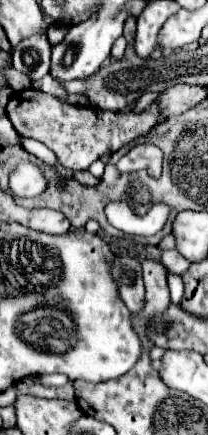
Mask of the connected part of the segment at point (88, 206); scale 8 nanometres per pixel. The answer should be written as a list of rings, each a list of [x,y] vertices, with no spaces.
[[[123,146],[119,152],[115,152],[115,154],[109,158],[109,162],[107,162],[107,166],[105,166],[105,174],[103,174],[103,178],[101,178],[101,182],[99,182],[97,186],[83,186],[83,184],[75,182],[73,178],[65,178],[57,168],[53,168],[53,166],[43,166],[45,176],[49,178],[49,188],[47,188],[41,196],[29,198],[29,200],[17,200],[17,204],[21,204],[23,208],[29,208],[29,210],[31,210],[31,208],[53,208],[53,210],[61,210],[61,212],[69,218],[69,222],[71,222],[73,228],[83,228],[83,226],[87,224],[87,220],[93,218],[93,220],[97,220],[97,222],[101,224],[101,230],[103,230],[105,234],[117,238],[117,230],[111,228],[111,224],[107,222],[107,218],[105,218],[105,214],[103,214],[103,208],[107,206],[107,202],[111,202],[111,200],[125,200],[125,202],[129,202],[129,204],[133,206],[135,214],[145,214],[147,208],[149,208],[149,204],[137,204],[137,202],[129,196],[127,190],[129,190],[131,182],[119,182],[119,172],[115,170],[115,164],[117,164],[117,160],[125,154],[125,148],[127,148],[127,146]]]

